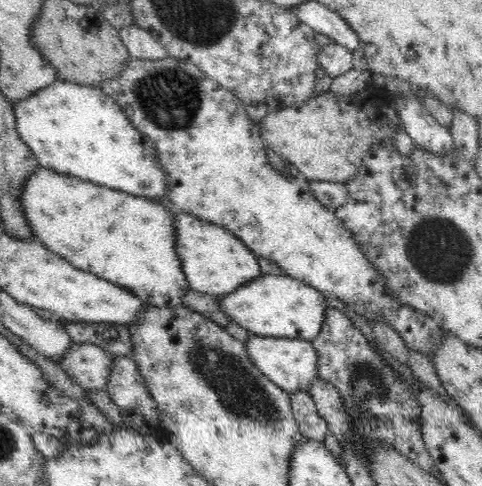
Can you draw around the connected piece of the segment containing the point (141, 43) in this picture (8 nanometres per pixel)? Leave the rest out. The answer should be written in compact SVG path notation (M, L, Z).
M133 24L121 28L118 31L119 37L128 49L130 56L146 60L170 58L164 45L159 40L156 40L151 32Z

